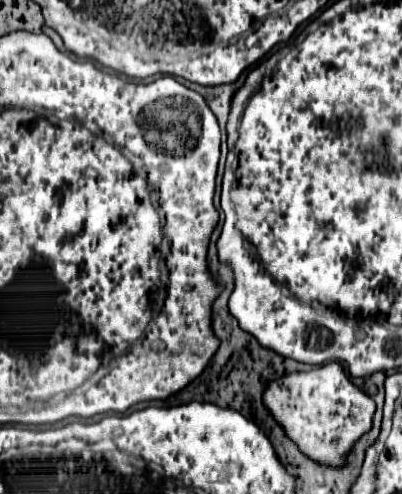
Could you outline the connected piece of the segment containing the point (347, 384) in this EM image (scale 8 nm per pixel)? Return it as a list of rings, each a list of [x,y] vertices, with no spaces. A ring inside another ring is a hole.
[[[328,362],[310,372],[286,374],[270,382],[264,390],[264,406],[274,420],[286,430],[286,436],[306,454],[312,462],[330,468],[348,464],[352,446],[372,428],[376,404],[360,388],[356,388],[338,362]]]

